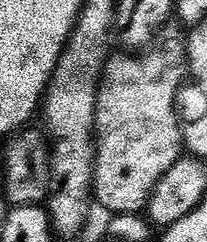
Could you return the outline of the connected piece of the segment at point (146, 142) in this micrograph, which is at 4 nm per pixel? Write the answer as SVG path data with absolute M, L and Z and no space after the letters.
M150 52L112 55L95 96L97 151L93 196L111 214L142 213L164 174L185 152L177 111L179 60L171 52Z

